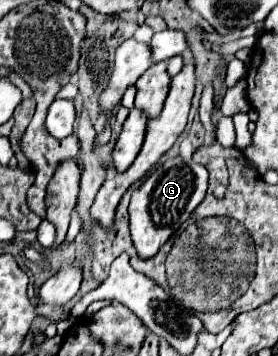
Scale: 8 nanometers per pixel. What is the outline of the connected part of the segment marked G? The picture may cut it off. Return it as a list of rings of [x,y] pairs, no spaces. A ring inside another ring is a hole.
[[[166,159],[150,169],[144,183],[134,189],[130,201],[130,233],[140,259],[154,257],[160,247],[188,221],[190,213],[204,201],[208,189],[208,171],[198,163],[182,163],[176,159]]]

